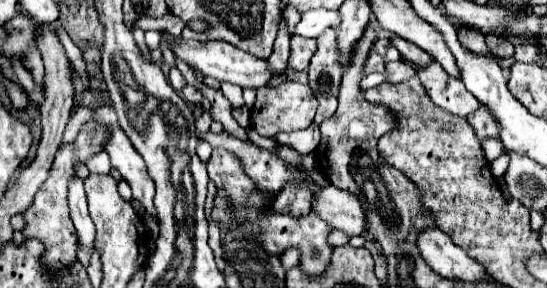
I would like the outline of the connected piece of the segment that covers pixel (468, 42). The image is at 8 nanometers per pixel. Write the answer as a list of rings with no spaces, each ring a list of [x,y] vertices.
[[[459,28],[459,42],[463,42],[463,46],[467,46],[467,50],[473,50],[473,54],[487,54],[487,56],[493,56],[489,50],[487,50],[487,44],[485,44],[485,36],[477,30],[471,30],[471,28]]]

